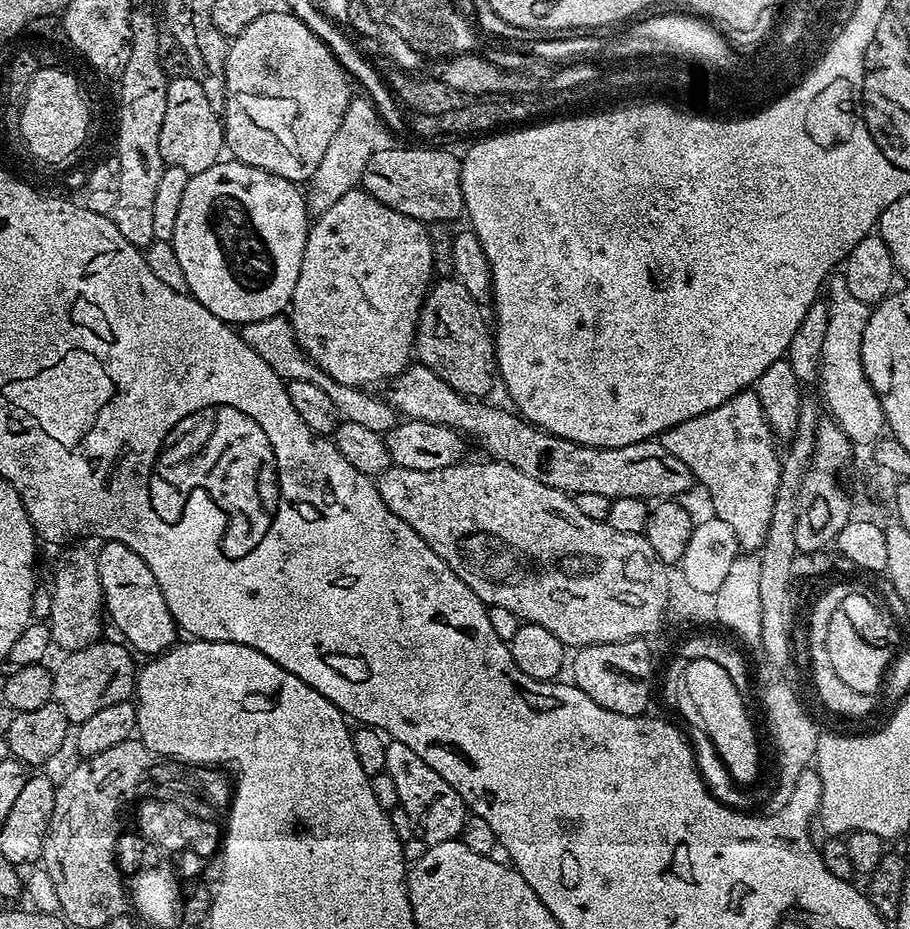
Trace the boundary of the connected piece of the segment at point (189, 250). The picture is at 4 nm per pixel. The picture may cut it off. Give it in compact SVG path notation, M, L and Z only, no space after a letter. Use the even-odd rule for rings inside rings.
M236 158L226 160L188 177L171 242L191 296L202 302L214 318L241 326L281 315L291 305L294 286L298 286L298 270L302 270L310 213L305 193L301 189L299 192L293 181L241 164Z

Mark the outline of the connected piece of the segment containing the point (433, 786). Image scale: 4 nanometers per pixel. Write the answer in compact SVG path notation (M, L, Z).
M392 740L386 750L384 771L388 772L398 785L400 807L406 810L406 814L410 814L410 822L416 828L417 837L421 841L424 839L425 845L459 837L464 820L470 813L458 790L454 790L454 786L450 786L450 782L446 782L446 778L438 774L438 770L426 766L426 762L422 762L422 758L418 758L418 754L410 750L410 746L402 746L402 742Z

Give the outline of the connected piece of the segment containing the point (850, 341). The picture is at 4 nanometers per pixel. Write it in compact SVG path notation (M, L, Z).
M833 275L827 281L826 292L832 295L832 300L828 304L826 339L822 341L819 395L822 397L823 407L832 411L829 412L831 419L847 434L853 445L872 446L885 435L886 421L882 402L874 386L870 386L866 370L862 366L862 334L866 334L870 308L869 305L858 302L858 298L854 298L854 294L846 290L843 275Z

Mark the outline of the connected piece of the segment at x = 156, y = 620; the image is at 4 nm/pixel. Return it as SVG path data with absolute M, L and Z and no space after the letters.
M110 540L99 546L100 552L95 553L95 558L107 619L116 623L117 630L125 636L123 639L137 653L149 652L147 655L155 658L167 652L177 643L178 625L166 606L166 598L162 598L162 590L154 574L150 574L150 566L146 566L130 546L122 546L122 542Z

